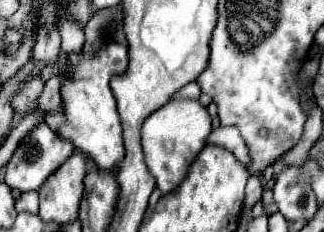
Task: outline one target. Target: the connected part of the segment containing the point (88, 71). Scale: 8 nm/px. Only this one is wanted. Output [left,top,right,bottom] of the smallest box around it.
[59,42,127,170]

